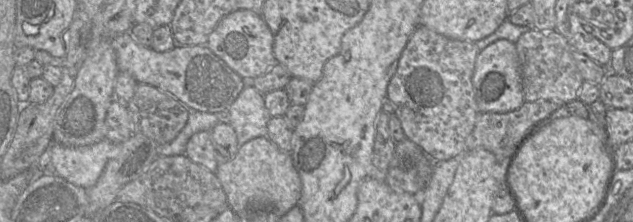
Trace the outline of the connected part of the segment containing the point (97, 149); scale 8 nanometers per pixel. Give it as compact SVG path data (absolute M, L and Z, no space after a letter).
M106 139L82 147L52 143L44 161L60 177L88 189L96 184L107 162L116 157L120 150L121 144L114 144Z

